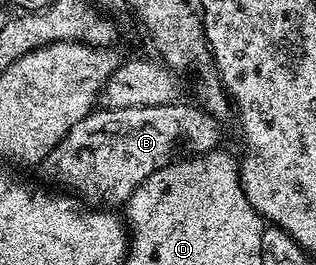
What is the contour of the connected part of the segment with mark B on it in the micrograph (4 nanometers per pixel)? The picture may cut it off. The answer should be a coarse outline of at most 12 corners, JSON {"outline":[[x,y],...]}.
{"outline":[[180,103],[94,110],[43,162],[87,207],[119,209],[159,168],[219,145]]}

